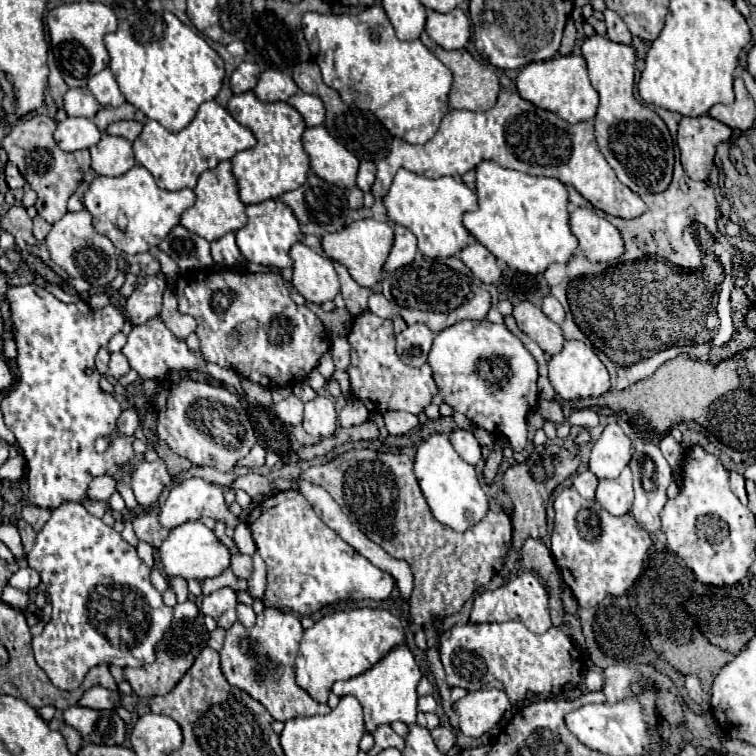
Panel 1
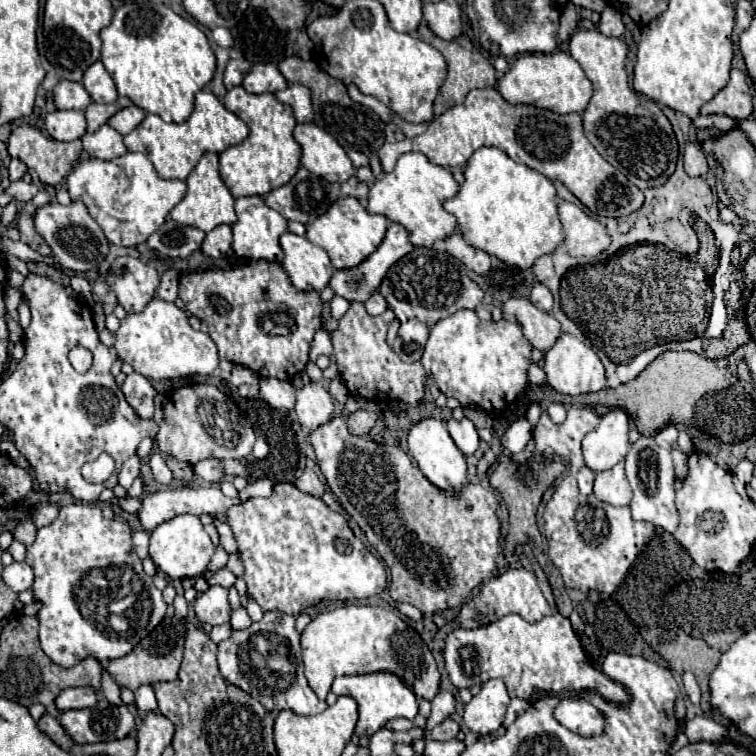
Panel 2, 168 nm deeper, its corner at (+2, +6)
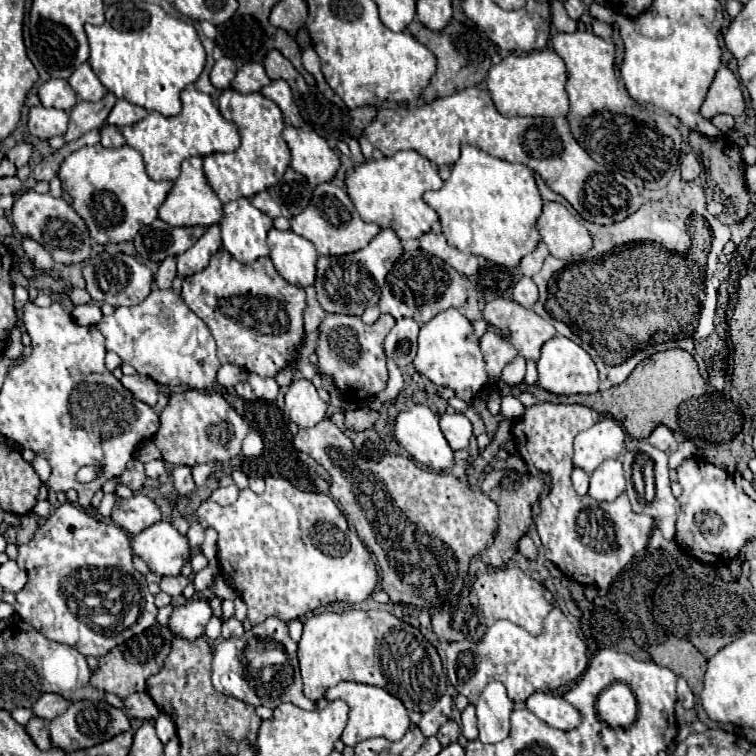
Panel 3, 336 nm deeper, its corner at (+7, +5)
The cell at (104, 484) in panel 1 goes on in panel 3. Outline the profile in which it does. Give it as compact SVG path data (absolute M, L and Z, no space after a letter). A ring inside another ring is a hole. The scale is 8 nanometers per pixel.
M154 460L145 464L146 475L150 478L158 478L167 472L162 460Z

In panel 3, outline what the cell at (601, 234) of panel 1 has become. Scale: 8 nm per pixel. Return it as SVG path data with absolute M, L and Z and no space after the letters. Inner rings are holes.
M545 202L543 214L539 216L539 232L543 242L549 246L551 256L567 260L569 264L579 262L583 254L593 248L589 230L575 220L563 204Z

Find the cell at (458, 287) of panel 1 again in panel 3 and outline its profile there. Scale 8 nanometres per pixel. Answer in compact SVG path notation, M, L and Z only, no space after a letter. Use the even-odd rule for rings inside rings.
M423 250L403 252L403 256L393 264L391 272L387 274L387 282L381 288L379 310L383 314L399 314L407 318L415 318L419 324L429 322L437 314L449 308L461 308L467 302L469 294L463 284L463 276L457 274L447 262L433 254L425 254Z

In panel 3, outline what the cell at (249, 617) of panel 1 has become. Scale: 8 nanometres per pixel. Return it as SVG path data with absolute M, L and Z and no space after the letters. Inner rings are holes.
M235 616L223 622L223 638L241 638L243 632L243 624Z

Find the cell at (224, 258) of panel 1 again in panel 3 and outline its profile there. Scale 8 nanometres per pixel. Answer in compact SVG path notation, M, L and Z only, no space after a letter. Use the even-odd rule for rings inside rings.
M217 224L209 226L205 234L185 252L177 258L177 270L179 276L189 276L199 270L203 270L209 262L209 258L221 248L221 228Z

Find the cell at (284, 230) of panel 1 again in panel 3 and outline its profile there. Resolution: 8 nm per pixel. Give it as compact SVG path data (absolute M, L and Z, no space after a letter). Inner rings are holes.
M239 198L223 206L225 218L219 224L223 236L223 248L239 262L255 262L261 256L269 256L267 234L273 228L273 220L257 210L249 198Z

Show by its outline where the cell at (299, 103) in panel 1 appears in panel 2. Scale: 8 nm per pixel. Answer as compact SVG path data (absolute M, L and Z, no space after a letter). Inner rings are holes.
M288 85L286 89L276 91L274 95L280 103L286 103L292 107L296 123L310 123L314 119L310 89L306 89L304 85Z

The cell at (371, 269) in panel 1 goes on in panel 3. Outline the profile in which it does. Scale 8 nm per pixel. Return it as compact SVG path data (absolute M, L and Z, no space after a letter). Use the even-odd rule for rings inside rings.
M333 182L315 186L311 204L301 214L291 218L291 230L295 234L307 238L309 242L313 242L321 256L353 254L353 252L365 248L381 232L381 228L375 222L363 222L361 220L353 202L349 200L347 192L339 186L335 186Z

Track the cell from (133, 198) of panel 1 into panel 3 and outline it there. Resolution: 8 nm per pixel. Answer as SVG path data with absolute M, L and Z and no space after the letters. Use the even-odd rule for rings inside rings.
M101 144L81 148L63 160L59 178L63 196L87 222L91 238L103 246L133 240L141 226L147 226L157 218L161 204L173 188L167 180L151 180L145 172L141 154L129 146L117 150L107 150Z

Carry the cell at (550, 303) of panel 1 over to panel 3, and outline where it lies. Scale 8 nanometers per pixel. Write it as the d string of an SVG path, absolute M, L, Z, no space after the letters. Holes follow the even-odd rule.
M523 276L513 288L513 300L519 302L521 306L525 306L525 308L533 308L537 298L539 298L539 290L537 290L535 282L531 278Z

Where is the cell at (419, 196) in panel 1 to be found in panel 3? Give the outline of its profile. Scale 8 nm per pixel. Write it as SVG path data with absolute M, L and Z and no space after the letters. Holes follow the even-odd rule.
M415 150L397 152L391 158L367 160L347 174L347 194L359 216L365 222L377 222L381 228L391 228L401 240L421 238L421 234L427 234L431 226L439 222L437 212L423 202L423 194L427 190L439 190L441 186L443 180L439 178L437 166Z

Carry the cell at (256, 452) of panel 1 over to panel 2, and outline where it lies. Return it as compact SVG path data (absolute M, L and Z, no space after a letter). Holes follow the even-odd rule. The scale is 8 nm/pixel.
M206 459L206 461L200 461L194 465L194 473L198 477L202 477L204 481L208 483L216 483L222 479L222 471L218 469L218 461L216 459Z

